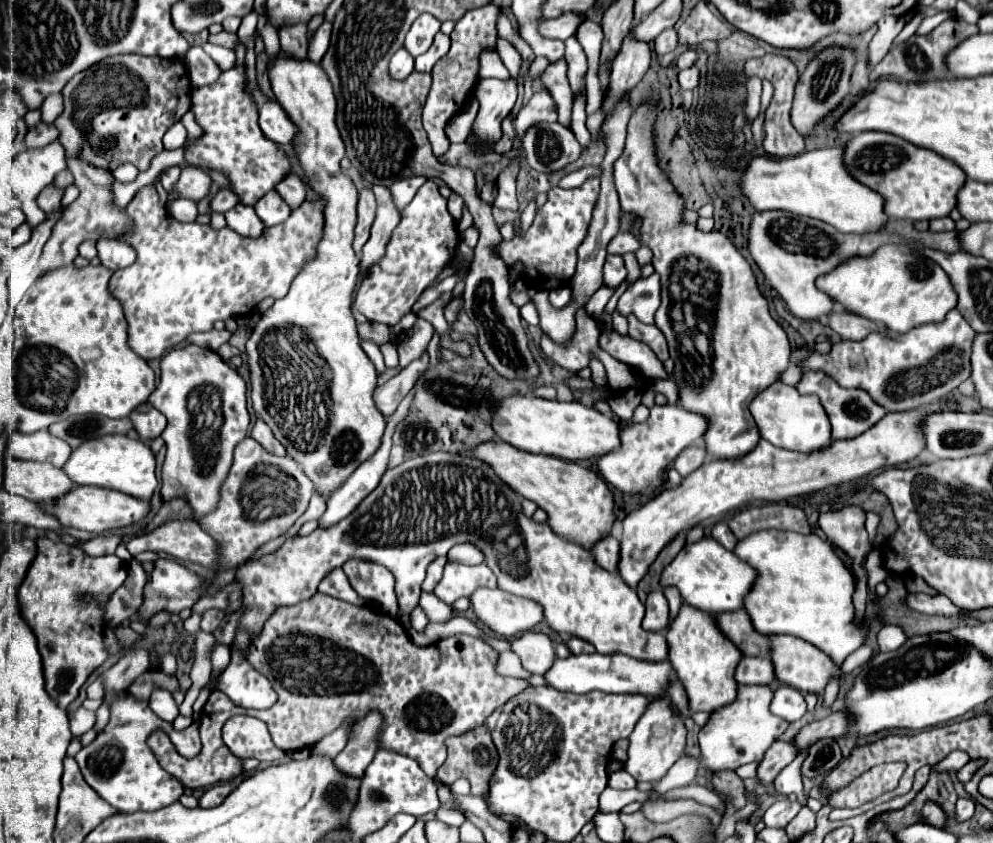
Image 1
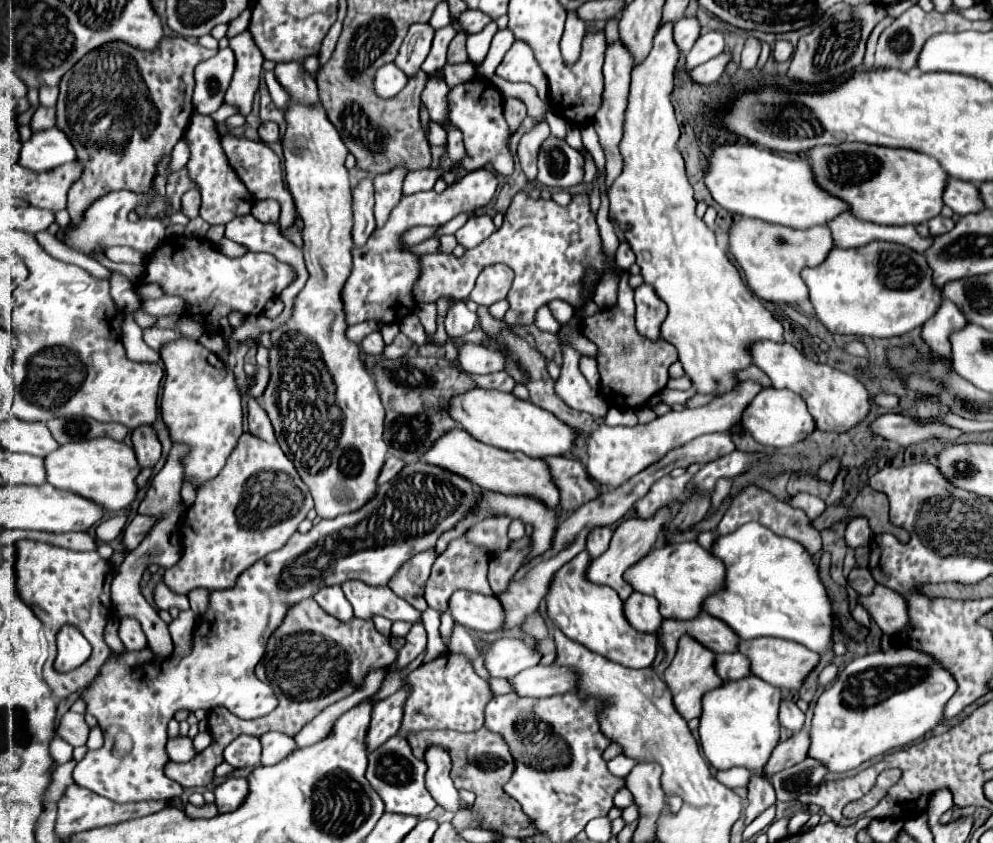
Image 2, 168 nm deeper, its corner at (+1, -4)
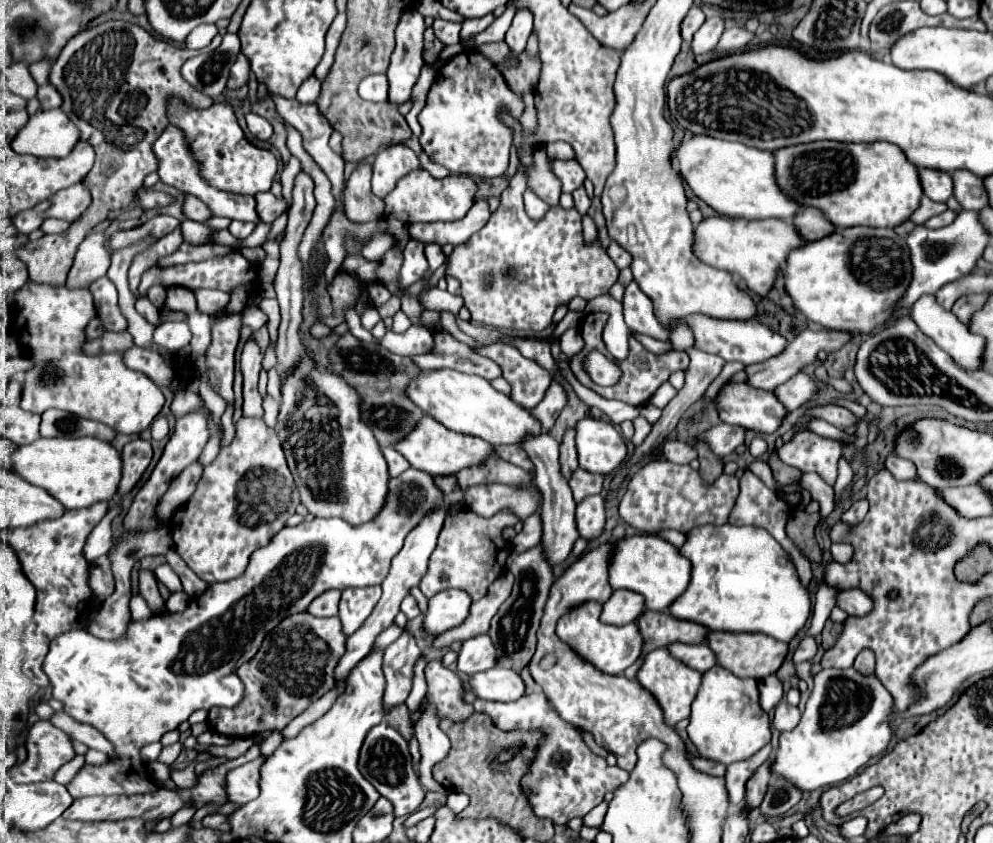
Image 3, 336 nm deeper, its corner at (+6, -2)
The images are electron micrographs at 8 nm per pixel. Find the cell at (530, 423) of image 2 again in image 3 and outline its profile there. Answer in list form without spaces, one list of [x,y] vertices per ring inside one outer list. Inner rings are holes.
[[[451,369],[423,371],[407,389],[415,405],[427,415],[443,423],[447,429],[485,439],[491,445],[521,445],[529,435],[541,435],[541,423],[517,405],[511,397],[493,389],[493,385],[477,375],[463,375]]]

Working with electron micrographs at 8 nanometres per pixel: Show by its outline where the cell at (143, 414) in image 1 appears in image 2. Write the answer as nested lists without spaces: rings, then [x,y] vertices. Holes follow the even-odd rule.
[[[138,427],[132,433],[132,447],[138,457],[140,469],[154,467],[160,459],[160,441],[154,427]]]

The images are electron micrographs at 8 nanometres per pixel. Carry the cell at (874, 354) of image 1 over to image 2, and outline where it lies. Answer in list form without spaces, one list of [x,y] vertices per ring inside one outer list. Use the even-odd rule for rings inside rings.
[[[944,299],[938,307],[938,311],[934,313],[934,317],[930,317],[924,323],[922,329],[922,337],[926,341],[926,345],[930,349],[934,349],[940,355],[950,355],[950,331],[954,329],[962,329],[962,313],[960,309],[950,301]]]

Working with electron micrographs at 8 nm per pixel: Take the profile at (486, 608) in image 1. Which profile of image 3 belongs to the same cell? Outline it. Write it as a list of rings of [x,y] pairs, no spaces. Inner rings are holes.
[[[445,589],[429,599],[429,611],[425,615],[425,629],[431,633],[445,633],[465,617],[469,617],[471,597],[463,589]]]

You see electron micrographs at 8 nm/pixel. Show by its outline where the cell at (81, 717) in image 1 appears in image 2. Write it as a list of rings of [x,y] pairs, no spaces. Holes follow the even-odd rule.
[[[68,711],[60,723],[58,723],[58,729],[56,733],[68,741],[72,747],[80,747],[80,745],[86,745],[86,739],[88,739],[88,725],[84,721],[84,715],[80,713],[74,713],[74,711]]]

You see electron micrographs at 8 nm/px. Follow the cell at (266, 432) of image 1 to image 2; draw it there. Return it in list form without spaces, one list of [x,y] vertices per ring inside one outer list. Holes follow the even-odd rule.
[[[252,395],[248,399],[248,429],[250,429],[250,433],[266,439],[268,443],[274,443],[276,441],[274,427],[270,423],[268,413],[262,409],[262,405]]]

